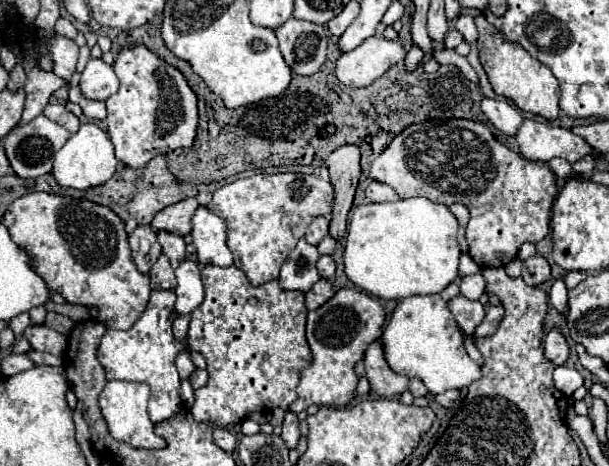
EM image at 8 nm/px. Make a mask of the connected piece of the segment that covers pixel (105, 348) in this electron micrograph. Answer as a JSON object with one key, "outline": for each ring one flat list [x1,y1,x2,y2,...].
{"outline":[[152,291,142,317,128,331,108,329,98,347,98,361,106,371,106,379,140,381,150,385,152,397,148,413,152,423,166,421,182,411,182,399,178,395,180,379,174,367,174,359,184,349,184,345,176,341,172,335,170,313,174,311,174,301,176,301,174,291]]}

